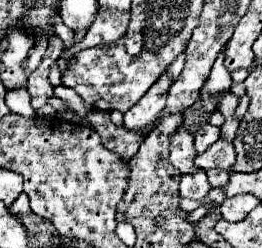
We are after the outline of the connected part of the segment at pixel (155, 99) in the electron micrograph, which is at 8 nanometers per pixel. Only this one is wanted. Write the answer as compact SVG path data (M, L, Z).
M164 73L160 81L156 81L156 85L152 85L152 89L148 89L148 93L130 111L124 113L124 127L136 133L142 133L148 127L152 127L164 111L166 93L170 85L172 85L172 79L168 73Z

